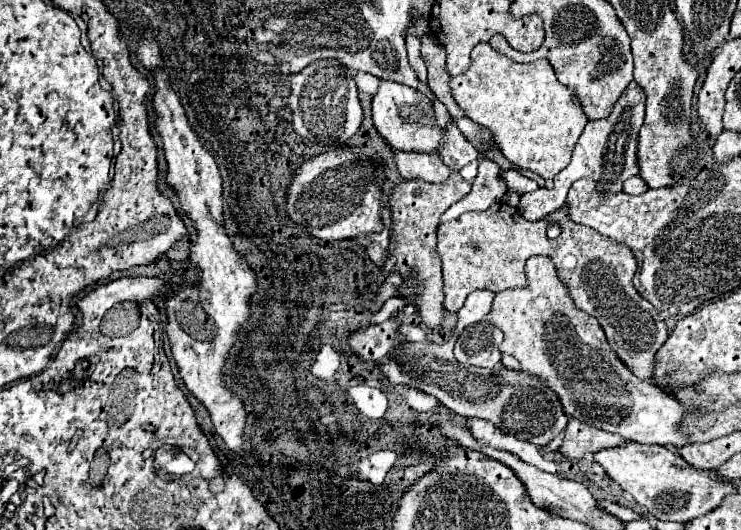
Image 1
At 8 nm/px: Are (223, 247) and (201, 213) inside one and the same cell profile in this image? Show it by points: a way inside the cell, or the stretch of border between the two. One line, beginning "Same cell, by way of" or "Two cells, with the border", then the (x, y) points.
Same cell, by way of (212, 232)

